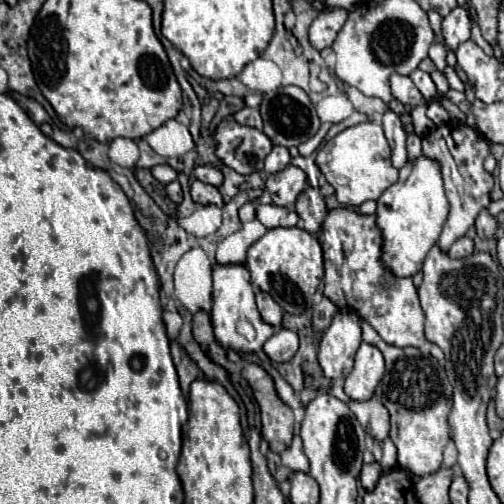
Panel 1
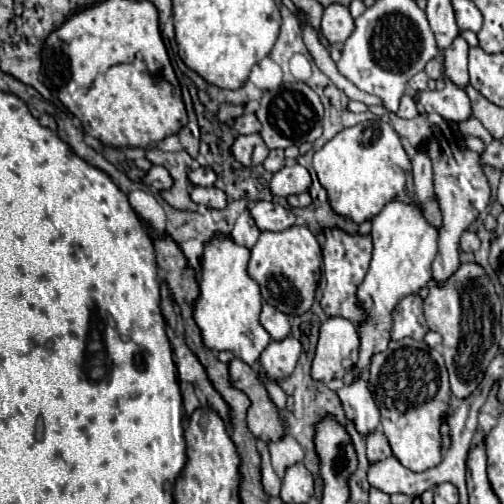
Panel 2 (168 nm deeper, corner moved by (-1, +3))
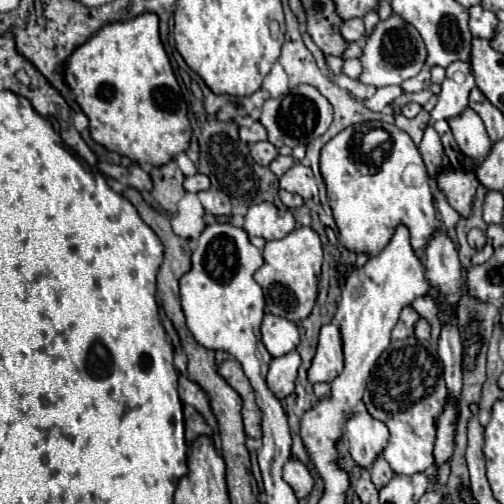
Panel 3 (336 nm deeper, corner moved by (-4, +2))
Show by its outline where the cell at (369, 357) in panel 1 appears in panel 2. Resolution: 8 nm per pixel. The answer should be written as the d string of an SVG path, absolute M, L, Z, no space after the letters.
M362 379L348 381L340 391L338 397L342 401L342 409L350 421L354 421L356 431L366 437L380 427L380 411L372 399L368 383Z

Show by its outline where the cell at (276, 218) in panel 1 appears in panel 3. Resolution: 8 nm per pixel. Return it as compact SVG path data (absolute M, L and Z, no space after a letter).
M261 202L249 208L245 214L245 232L249 236L263 236L265 240L277 240L295 230L297 222L289 210L277 208L271 202Z

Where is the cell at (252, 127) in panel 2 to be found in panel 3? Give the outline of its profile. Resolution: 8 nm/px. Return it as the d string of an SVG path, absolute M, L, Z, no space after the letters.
M251 122L249 126L241 126L239 128L239 136L241 140L245 140L247 144L253 144L257 140L267 140L267 130L263 128L261 122Z

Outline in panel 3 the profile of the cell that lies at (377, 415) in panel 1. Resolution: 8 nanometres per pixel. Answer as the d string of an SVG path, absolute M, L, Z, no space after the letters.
M379 454L379 456L375 458L375 462L371 464L369 472L371 472L371 480L373 480L373 484L375 484L377 488L385 486L385 484L391 480L391 476L393 476L393 470L391 470L389 462L383 458L383 454Z

